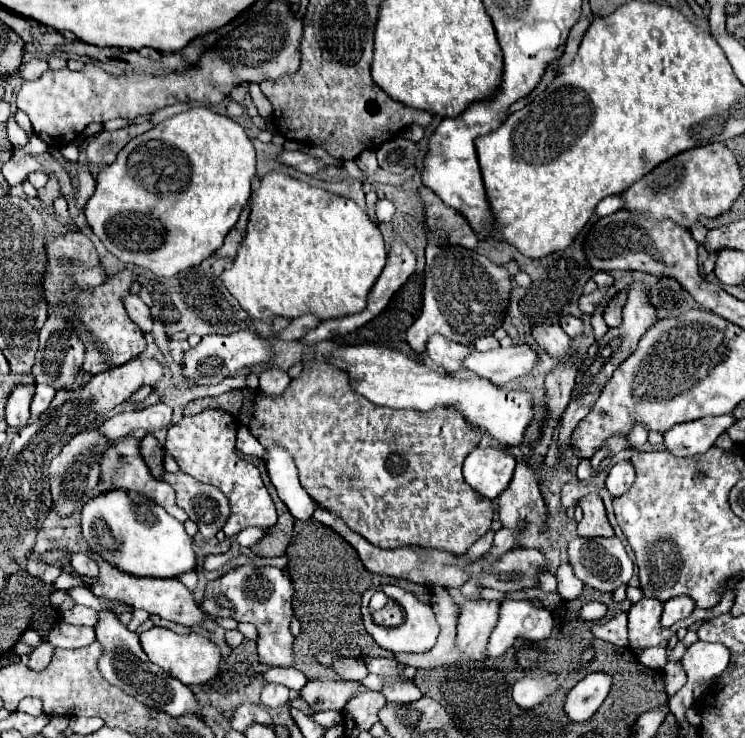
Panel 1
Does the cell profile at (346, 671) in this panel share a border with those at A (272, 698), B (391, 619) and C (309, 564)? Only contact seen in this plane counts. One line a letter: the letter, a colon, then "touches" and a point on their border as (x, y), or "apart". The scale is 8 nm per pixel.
A: apart
B: apart
C: touches (340, 656)

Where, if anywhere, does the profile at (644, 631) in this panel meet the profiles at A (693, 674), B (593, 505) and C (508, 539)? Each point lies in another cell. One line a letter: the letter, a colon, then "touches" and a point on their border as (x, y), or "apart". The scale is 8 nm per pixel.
A: apart
B: apart
C: apart

